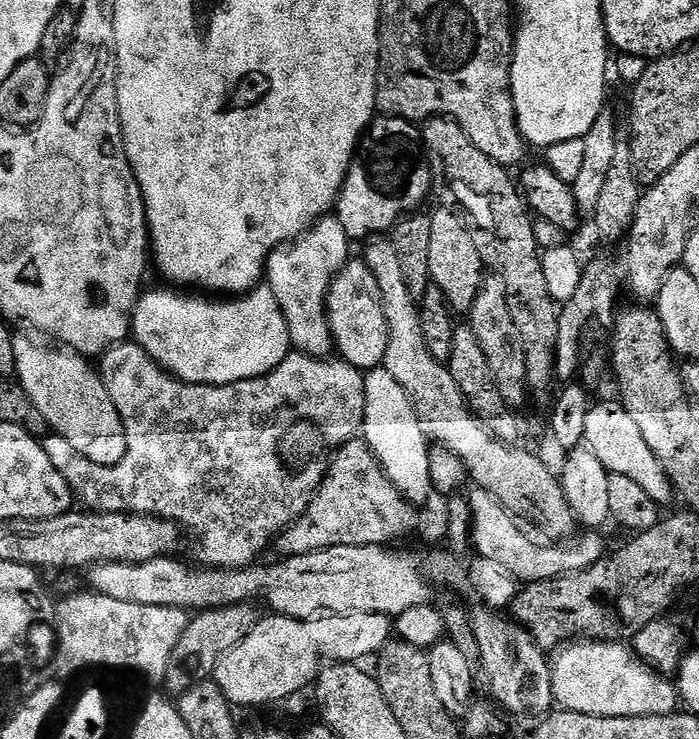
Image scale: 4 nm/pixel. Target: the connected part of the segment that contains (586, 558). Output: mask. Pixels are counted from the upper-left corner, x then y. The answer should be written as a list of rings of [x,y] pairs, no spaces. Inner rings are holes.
[[[473,487],[471,491],[472,493],[467,493],[466,496],[472,511],[471,543],[480,551],[479,555],[483,559],[498,562],[506,571],[512,573],[517,581],[552,580],[556,576],[567,576],[570,572],[580,572],[583,568],[590,567],[605,555],[604,540],[599,536],[601,533],[596,530],[585,531],[583,533],[585,536],[577,535],[565,544],[560,542],[535,544],[523,532],[525,529],[518,523],[517,517],[506,511],[496,501],[494,494],[486,494],[486,490],[478,487]]]

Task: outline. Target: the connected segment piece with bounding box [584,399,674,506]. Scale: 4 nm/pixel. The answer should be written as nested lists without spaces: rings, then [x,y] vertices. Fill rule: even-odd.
[[[615,399],[608,400],[605,404],[593,403],[586,414],[586,432],[584,434],[584,444],[602,462],[602,466],[607,472],[623,474],[625,478],[630,478],[654,502],[658,505],[667,505],[666,502],[674,496],[672,481],[664,472],[664,464],[658,462],[654,450],[646,446],[646,438],[642,438],[642,430],[630,418],[630,414],[625,410],[623,404]],[[613,400],[613,401],[612,401]]]

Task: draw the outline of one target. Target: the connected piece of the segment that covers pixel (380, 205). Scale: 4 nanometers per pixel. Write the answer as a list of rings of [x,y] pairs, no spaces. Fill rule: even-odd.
[[[380,114],[368,125],[334,209],[336,221],[346,230],[349,241],[367,241],[387,233],[398,221],[415,213],[419,209],[416,207],[427,198],[432,180],[434,184],[434,172],[428,166],[421,136],[421,129],[401,116]]]

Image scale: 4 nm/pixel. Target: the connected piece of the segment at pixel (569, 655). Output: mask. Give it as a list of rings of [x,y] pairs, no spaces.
[[[589,639],[572,642],[561,647],[551,657],[550,663],[552,695],[563,711],[614,718],[670,714],[677,711],[677,685],[669,677],[661,676],[656,669],[649,668],[627,643]]]

